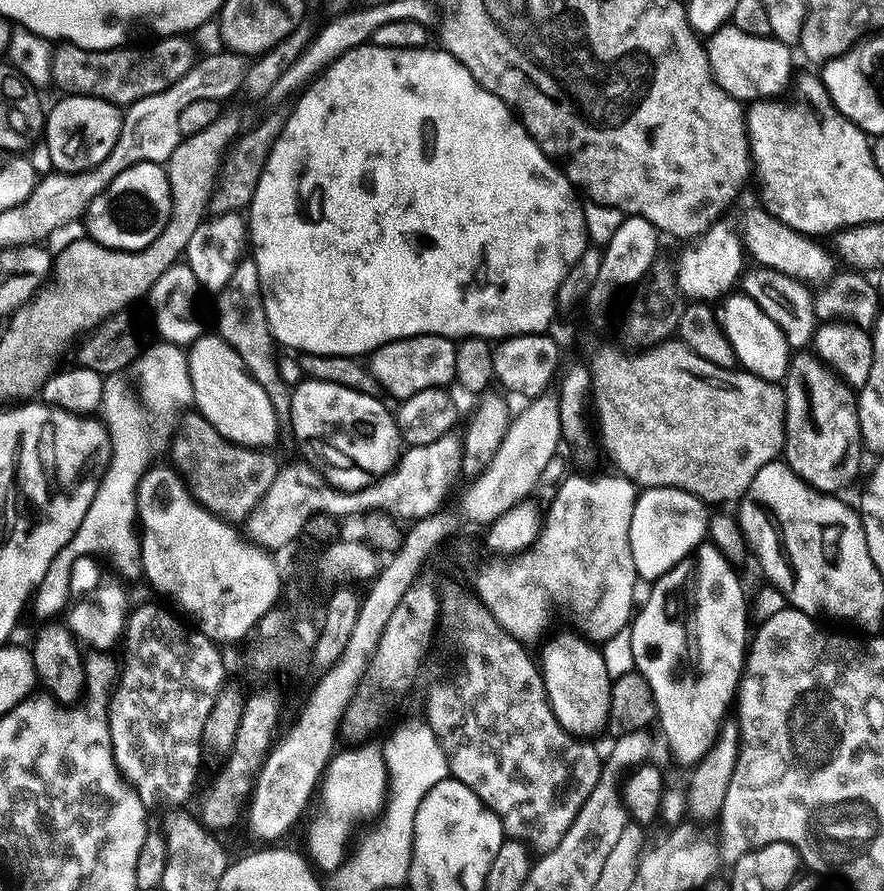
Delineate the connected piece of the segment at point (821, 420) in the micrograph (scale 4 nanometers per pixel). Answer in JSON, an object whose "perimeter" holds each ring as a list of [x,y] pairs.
{"perimeter":[[[800,350],[791,357],[791,364],[788,366],[787,376],[782,381],[784,390],[784,451],[782,459],[785,464],[790,466],[790,470],[794,470],[794,474],[798,474],[798,478],[811,488],[816,488],[819,492],[827,494],[843,493],[843,488],[848,488],[856,480],[856,475],[860,472],[860,452],[862,453],[862,441],[860,438],[860,423],[858,422],[858,414],[856,413],[856,397],[857,393],[852,391],[827,365],[821,363],[819,356],[808,350]]]}

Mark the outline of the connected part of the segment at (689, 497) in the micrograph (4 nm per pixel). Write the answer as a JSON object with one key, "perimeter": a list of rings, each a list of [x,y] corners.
{"perimeter":[[[674,487],[643,489],[637,495],[628,531],[637,577],[653,582],[691,555],[707,537],[709,517],[704,501],[688,491]]]}

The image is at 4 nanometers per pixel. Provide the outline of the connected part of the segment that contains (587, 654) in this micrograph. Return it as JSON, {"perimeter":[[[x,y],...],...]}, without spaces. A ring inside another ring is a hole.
{"perimeter":[[[560,632],[550,637],[540,656],[538,652],[538,667],[554,718],[558,718],[560,725],[572,735],[592,738],[595,732],[603,733],[607,729],[613,678],[607,673],[601,649],[593,641],[573,632]]]}

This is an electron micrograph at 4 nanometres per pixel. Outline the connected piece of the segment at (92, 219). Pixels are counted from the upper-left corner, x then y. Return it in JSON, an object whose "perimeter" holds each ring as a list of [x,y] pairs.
{"perimeter":[[[143,161],[118,174],[108,188],[90,202],[86,213],[86,228],[91,239],[102,246],[137,252],[150,246],[150,242],[162,234],[171,209],[170,182],[165,165]]]}

